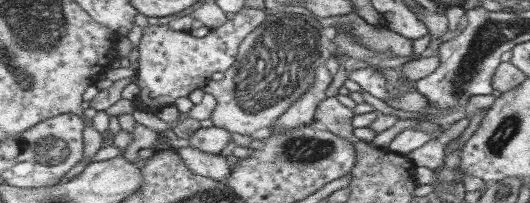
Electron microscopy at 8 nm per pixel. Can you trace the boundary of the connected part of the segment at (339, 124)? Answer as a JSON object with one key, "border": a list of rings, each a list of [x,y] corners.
{"border":[[[334,97],[325,98],[316,106],[314,124],[353,144],[360,140],[351,133],[352,116],[352,109],[341,105]]]}

